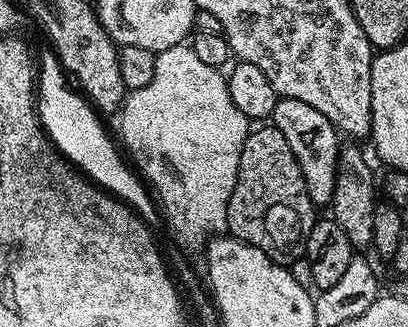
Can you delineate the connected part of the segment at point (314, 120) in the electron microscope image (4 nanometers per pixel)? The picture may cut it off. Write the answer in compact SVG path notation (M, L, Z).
M280 97L277 100L270 121L278 131L282 131L286 143L290 143L290 151L294 151L298 167L302 167L306 191L312 204L317 207L327 206L334 195L336 182L336 164L341 146L338 130L330 123L330 119L326 119L326 115L322 115L322 111L314 111L314 107L310 107L310 103L302 103L302 99L289 97Z

